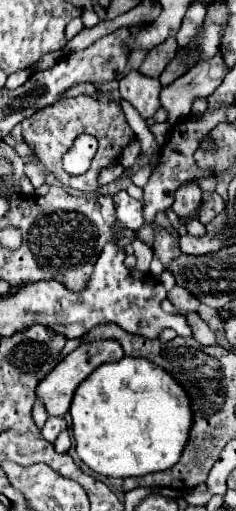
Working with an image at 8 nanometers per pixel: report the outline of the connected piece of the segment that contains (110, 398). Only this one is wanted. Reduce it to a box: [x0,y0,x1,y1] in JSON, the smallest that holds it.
[70,356,192,478]

